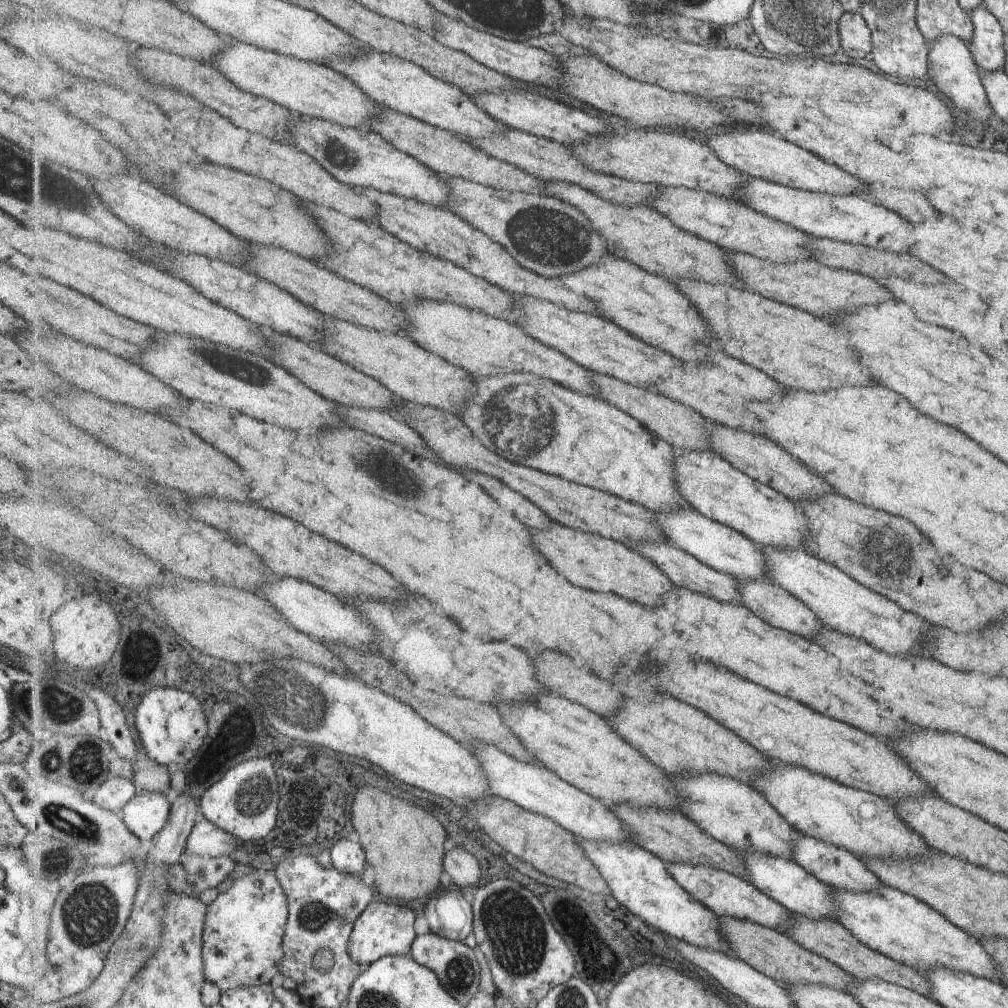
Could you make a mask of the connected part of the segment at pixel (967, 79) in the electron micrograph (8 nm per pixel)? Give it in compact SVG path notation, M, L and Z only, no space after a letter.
M938 35L937 39L931 40L930 64L927 68L927 77L937 88L938 93L943 94L945 99L949 99L957 110L962 110L967 116L968 126L974 136L979 138L981 134L987 134L985 128L989 130L992 110L987 104L986 91L981 81L981 71L974 63L969 46L959 37L949 35Z

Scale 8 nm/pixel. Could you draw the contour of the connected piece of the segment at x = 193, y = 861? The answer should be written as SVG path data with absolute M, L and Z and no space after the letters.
M186 851L181 854L179 863L187 872L189 882L193 885L195 892L202 892L207 888L217 888L221 882L231 878L233 870L237 868L237 862L231 858L193 856Z

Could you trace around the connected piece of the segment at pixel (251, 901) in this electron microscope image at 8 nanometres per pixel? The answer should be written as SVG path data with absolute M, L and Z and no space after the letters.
M255 869L254 872L234 881L233 886L209 904L204 928L203 960L205 980L217 984L222 992L246 986L269 984L275 974L282 972L285 952L284 936L290 919L290 901L276 873Z

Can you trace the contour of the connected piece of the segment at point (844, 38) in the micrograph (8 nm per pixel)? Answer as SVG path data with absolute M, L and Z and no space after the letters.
M845 12L839 18L839 38L842 53L846 57L870 58L873 50L871 29L861 13Z

